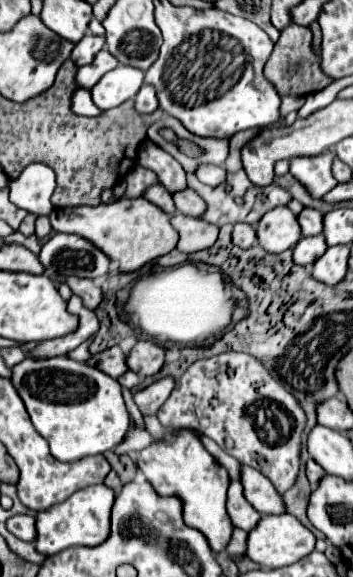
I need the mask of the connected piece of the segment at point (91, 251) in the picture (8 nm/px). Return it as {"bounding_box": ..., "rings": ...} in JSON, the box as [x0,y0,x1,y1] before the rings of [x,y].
{"bounding_box":[38,233,110,279],"rings":[[[54,233],[50,235],[38,255],[40,263],[56,275],[78,275],[96,279],[108,275],[110,259],[102,255],[92,243],[78,235]]]}

